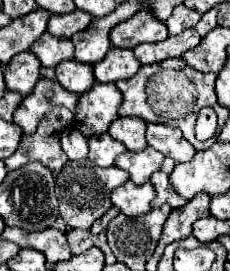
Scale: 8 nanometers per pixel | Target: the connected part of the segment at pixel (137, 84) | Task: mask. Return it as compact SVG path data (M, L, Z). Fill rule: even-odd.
M149 64L149 66L141 66L133 78L115 82L115 86L123 94L123 104L119 108L119 116L139 116L145 122L159 120L159 116L147 104L147 94L145 94L145 84L147 84L149 76L155 72L159 72L159 64Z

